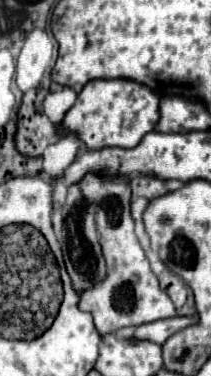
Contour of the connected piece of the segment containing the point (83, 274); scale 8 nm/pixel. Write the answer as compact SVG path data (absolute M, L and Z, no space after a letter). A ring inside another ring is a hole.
M89 173L89 175L85 175L83 181L69 187L67 201L63 205L65 223L63 223L61 245L63 245L67 273L73 281L73 287L81 295L79 307L93 315L95 329L101 335L115 333L121 327L151 323L151 321L159 321L159 319L177 315L175 305L169 299L169 295L159 289L159 281L157 281L155 273L151 271L145 251L139 245L139 239L135 235L135 223L129 213L129 201L131 201L131 189L129 189L127 179L119 179L119 177L103 179L103 177Z

